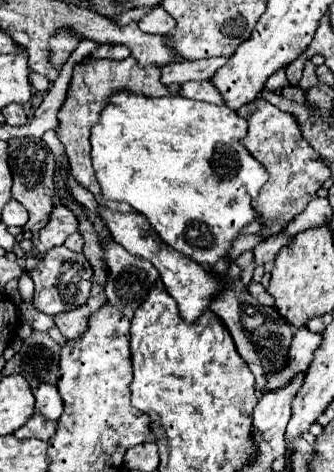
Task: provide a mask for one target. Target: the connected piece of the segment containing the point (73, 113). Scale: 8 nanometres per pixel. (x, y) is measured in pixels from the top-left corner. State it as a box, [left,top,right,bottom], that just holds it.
[57,56,171,212]

